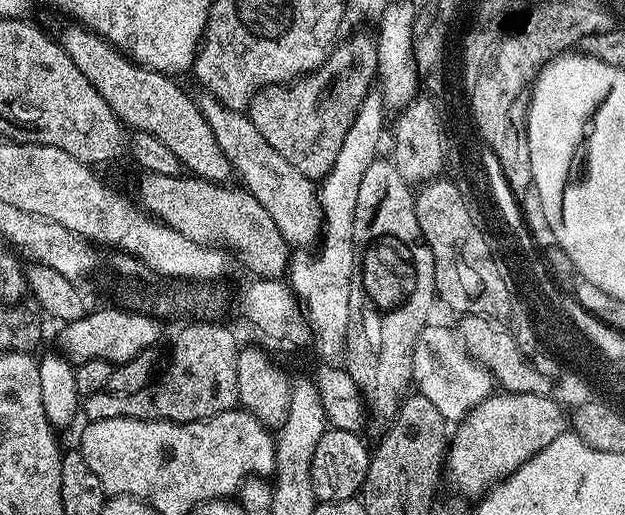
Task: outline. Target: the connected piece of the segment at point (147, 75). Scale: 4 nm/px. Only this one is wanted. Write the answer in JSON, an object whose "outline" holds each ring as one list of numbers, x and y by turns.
{"outline":[[82,24,71,25,75,26,67,26,63,30,63,50,69,60,77,64,81,76,85,76,85,80,89,80,89,84,93,84,93,88,101,92,101,100,109,104,120,122,138,133,157,137,165,148,169,148,177,156,180,165,194,177,220,184,226,183,232,177,229,160,225,152,221,152,221,144,217,144,212,128,199,111,198,101,194,97,191,99,175,83,178,81,172,75,139,66,101,35,94,34]]}

